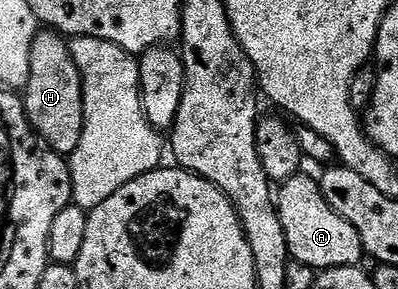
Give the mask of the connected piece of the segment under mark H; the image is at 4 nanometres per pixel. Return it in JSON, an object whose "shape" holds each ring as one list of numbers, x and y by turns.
{"shape":[[55,31,37,32,28,47,28,81,22,100,32,129,60,156,71,156,78,147,84,126,84,95,69,42]]}

